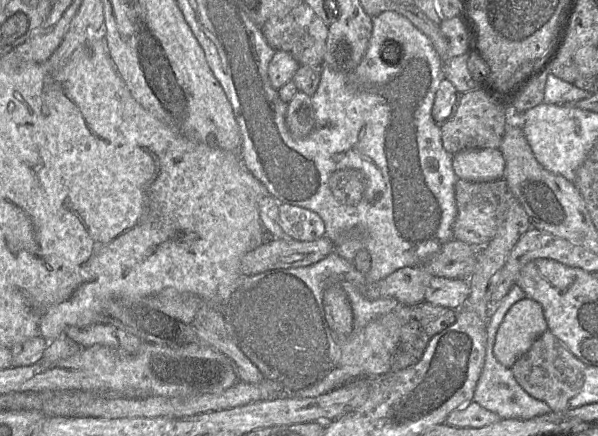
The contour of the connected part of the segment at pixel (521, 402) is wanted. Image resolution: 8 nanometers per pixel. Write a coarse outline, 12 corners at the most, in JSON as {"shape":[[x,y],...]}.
{"shape":[[505,306],[487,321],[486,351],[473,401],[501,418],[551,412],[494,356]]}

